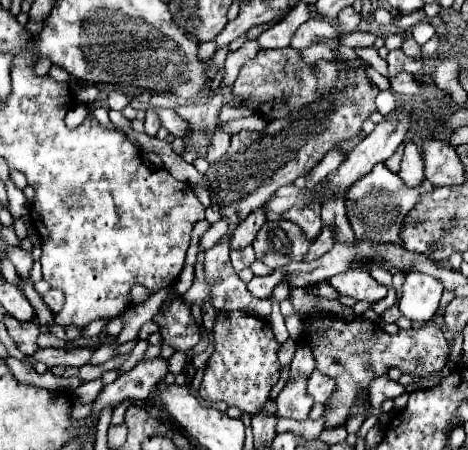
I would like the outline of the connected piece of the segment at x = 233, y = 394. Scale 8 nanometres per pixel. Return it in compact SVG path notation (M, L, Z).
M230 312L218 314L214 324L214 340L216 350L208 360L208 370L204 372L202 384L198 394L204 400L216 402L222 400L226 406L236 406L242 412L256 414L262 410L264 402L270 398L272 386L280 378L280 364L278 364L278 348L270 322L264 318L252 318L250 314L234 314Z

